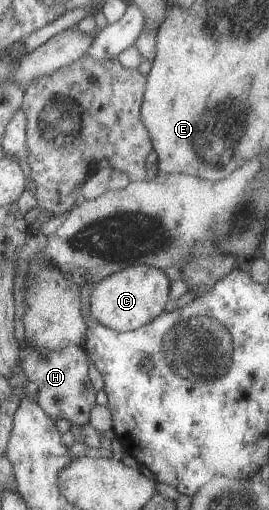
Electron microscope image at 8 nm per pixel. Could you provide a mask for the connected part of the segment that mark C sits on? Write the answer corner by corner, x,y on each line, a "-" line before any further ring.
135,265
110,274
105,280
95,284
90,293
91,316
107,328
125,332
138,329
149,324
164,312
169,302
169,290
172,280
163,270
147,266

